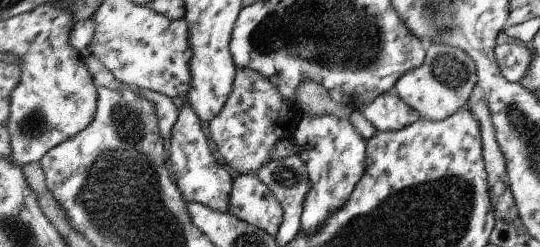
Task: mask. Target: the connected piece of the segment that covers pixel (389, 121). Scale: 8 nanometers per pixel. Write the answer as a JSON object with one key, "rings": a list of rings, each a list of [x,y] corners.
{"rings":[[[396,92],[383,93],[371,103],[360,105],[359,109],[377,128],[376,131],[381,132],[403,130],[421,119],[421,115]]]}

